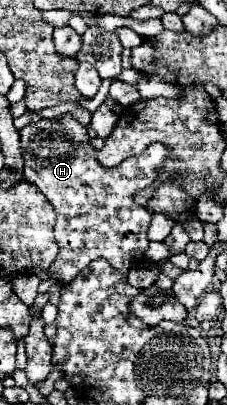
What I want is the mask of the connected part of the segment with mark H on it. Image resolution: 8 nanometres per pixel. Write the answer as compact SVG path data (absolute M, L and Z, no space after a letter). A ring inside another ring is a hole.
M69 113L55 119L41 119L19 133L25 179L43 191L57 213L55 239L59 253L49 269L53 279L69 285L93 259L107 259L123 275L127 275L131 267L145 263L143 255L149 247L147 229L151 213L133 201L133 193L155 181L169 149L161 143L153 143L141 155L125 159L119 167L105 169L95 159L87 129Z

